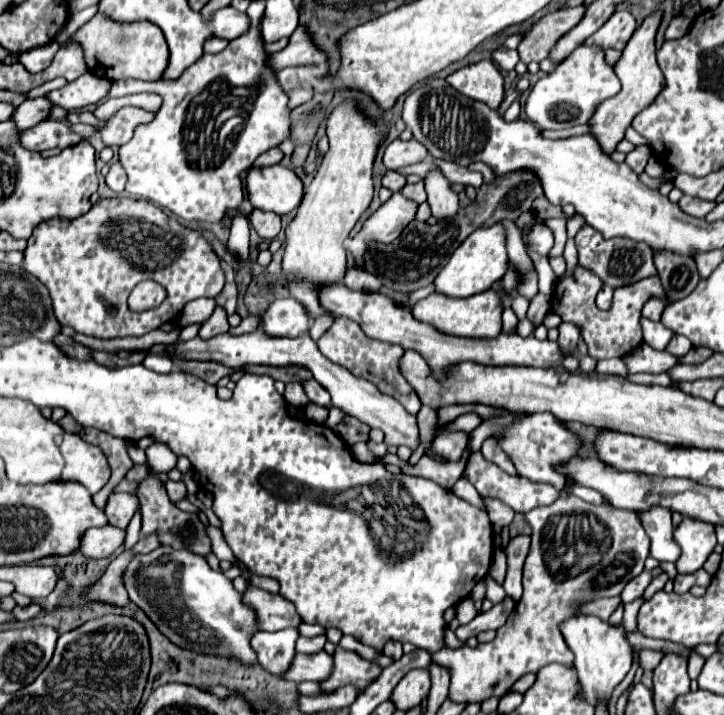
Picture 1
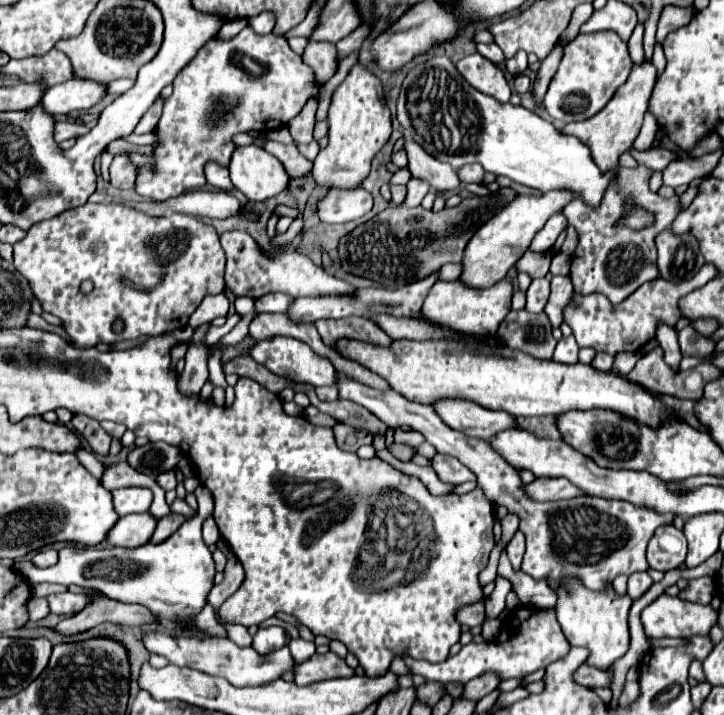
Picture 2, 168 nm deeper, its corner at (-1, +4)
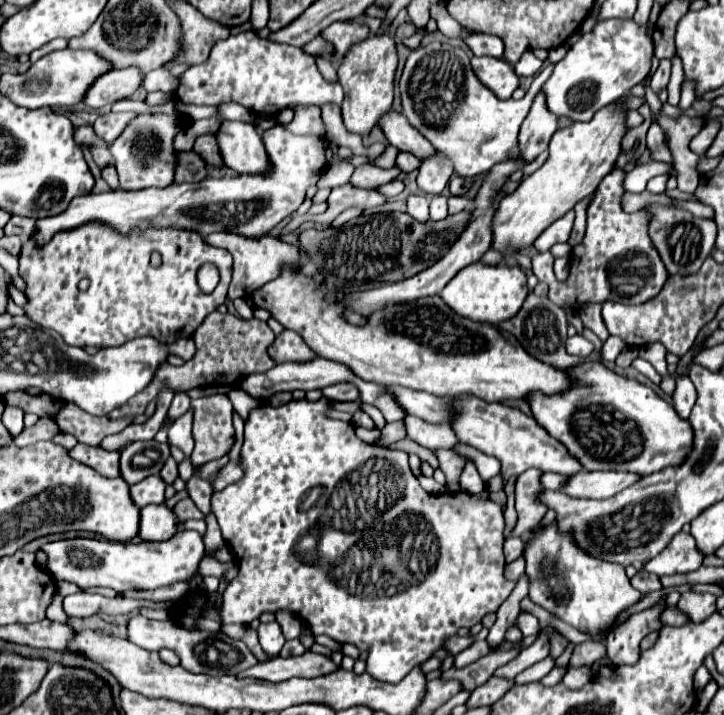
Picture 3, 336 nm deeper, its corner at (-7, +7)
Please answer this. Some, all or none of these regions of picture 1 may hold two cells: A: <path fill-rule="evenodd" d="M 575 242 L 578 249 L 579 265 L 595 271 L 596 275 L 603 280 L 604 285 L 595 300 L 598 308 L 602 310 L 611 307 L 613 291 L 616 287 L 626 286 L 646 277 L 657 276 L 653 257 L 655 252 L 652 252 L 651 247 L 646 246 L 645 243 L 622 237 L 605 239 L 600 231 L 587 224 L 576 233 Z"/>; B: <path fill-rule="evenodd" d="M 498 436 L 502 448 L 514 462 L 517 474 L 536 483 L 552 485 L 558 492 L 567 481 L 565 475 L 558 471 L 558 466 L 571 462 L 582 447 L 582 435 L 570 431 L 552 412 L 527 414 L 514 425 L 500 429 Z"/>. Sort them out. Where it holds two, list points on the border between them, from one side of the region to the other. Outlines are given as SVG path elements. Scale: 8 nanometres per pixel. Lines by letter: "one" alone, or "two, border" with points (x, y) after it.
A: one
B: one

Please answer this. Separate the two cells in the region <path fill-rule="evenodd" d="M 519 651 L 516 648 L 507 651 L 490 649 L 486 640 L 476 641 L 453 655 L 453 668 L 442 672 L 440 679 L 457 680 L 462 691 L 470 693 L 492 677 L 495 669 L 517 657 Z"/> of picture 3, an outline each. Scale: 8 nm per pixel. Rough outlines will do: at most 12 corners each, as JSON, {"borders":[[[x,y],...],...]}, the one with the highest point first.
{"borders":[[[486,640],[453,655],[453,667],[465,668],[490,654]],[[492,649],[465,668],[450,668],[440,679],[457,680],[472,692],[519,649]]]}

